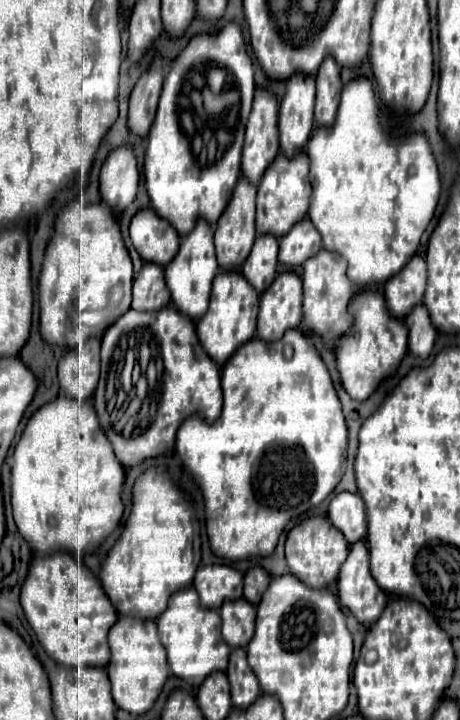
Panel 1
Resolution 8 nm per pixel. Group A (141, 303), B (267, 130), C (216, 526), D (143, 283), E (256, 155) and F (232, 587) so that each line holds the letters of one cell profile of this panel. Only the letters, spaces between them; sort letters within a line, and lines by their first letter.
A D
B E
C
F

